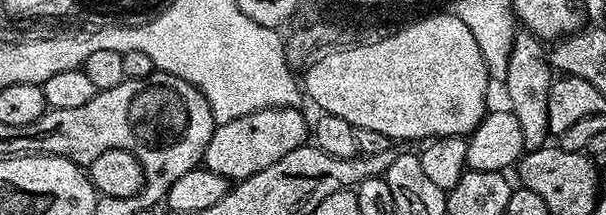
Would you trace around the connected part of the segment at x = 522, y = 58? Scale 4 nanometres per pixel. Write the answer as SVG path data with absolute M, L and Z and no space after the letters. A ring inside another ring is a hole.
M525 30L514 33L512 50L508 54L508 74L504 81L508 111L520 122L520 131L524 134L524 146L527 150L543 147L546 136L551 135L548 126L548 94L552 83L552 65L548 59L543 41Z

